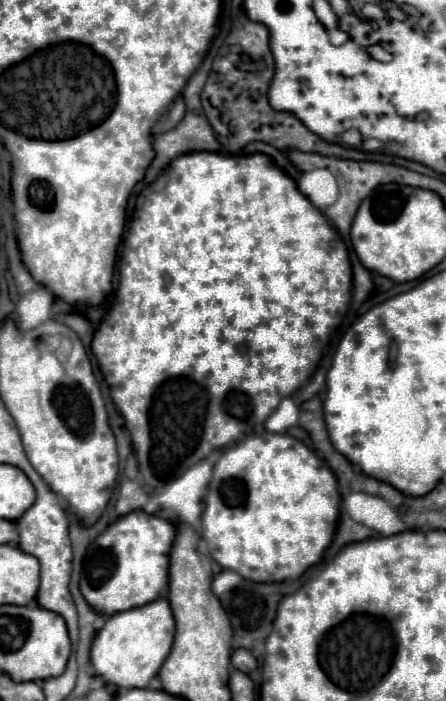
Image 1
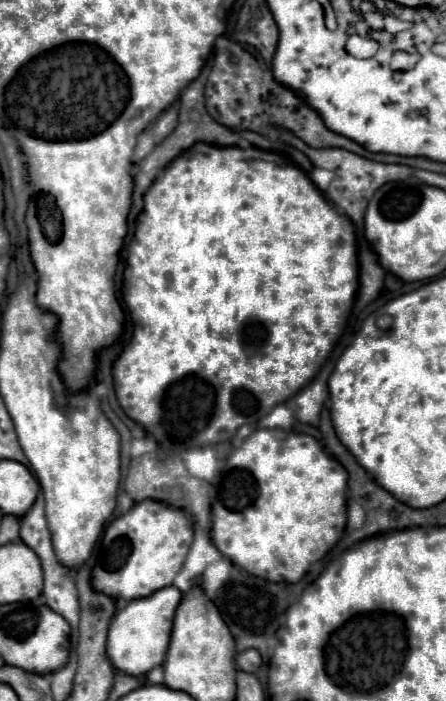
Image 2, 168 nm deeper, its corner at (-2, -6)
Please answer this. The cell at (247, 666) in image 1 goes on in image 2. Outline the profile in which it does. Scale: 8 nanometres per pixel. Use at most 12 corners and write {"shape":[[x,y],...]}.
{"shape":[[257,649],[237,653],[235,663],[241,671],[257,673],[261,655]]}

